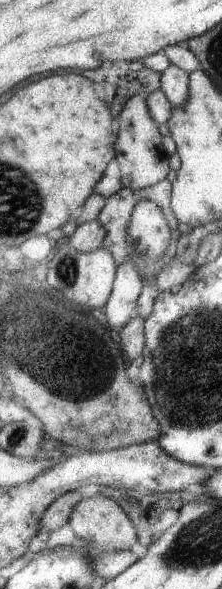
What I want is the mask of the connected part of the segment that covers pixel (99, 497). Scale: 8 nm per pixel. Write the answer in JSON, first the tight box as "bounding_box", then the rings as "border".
{"bounding_box":[69,492,138,551],"border":[[[101,492],[91,498],[82,498],[74,508],[69,524],[73,536],[88,542],[96,542],[103,549],[118,548],[121,551],[129,551],[134,544],[138,543],[138,534],[132,519],[120,508],[114,498],[104,496]]]}

